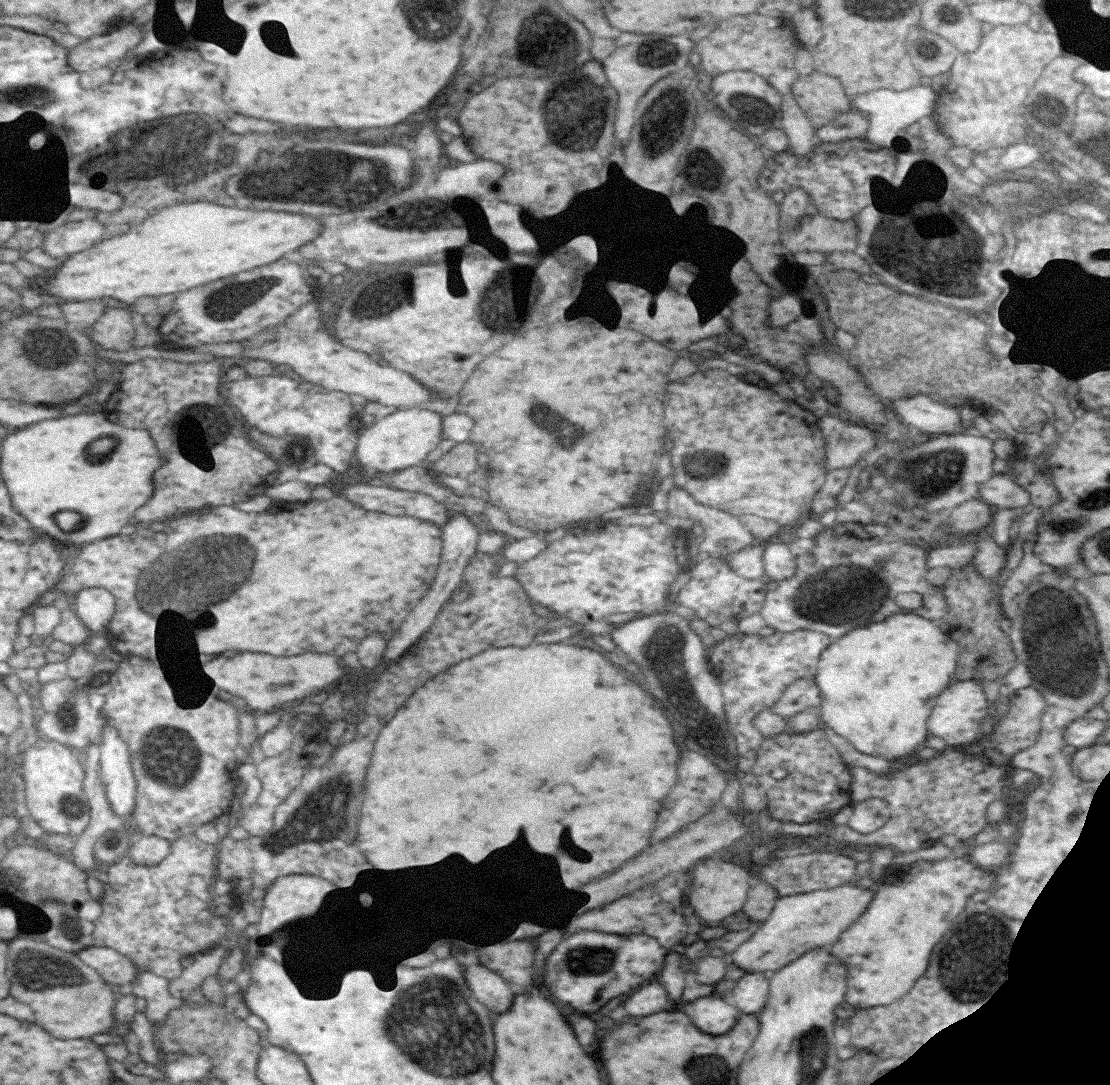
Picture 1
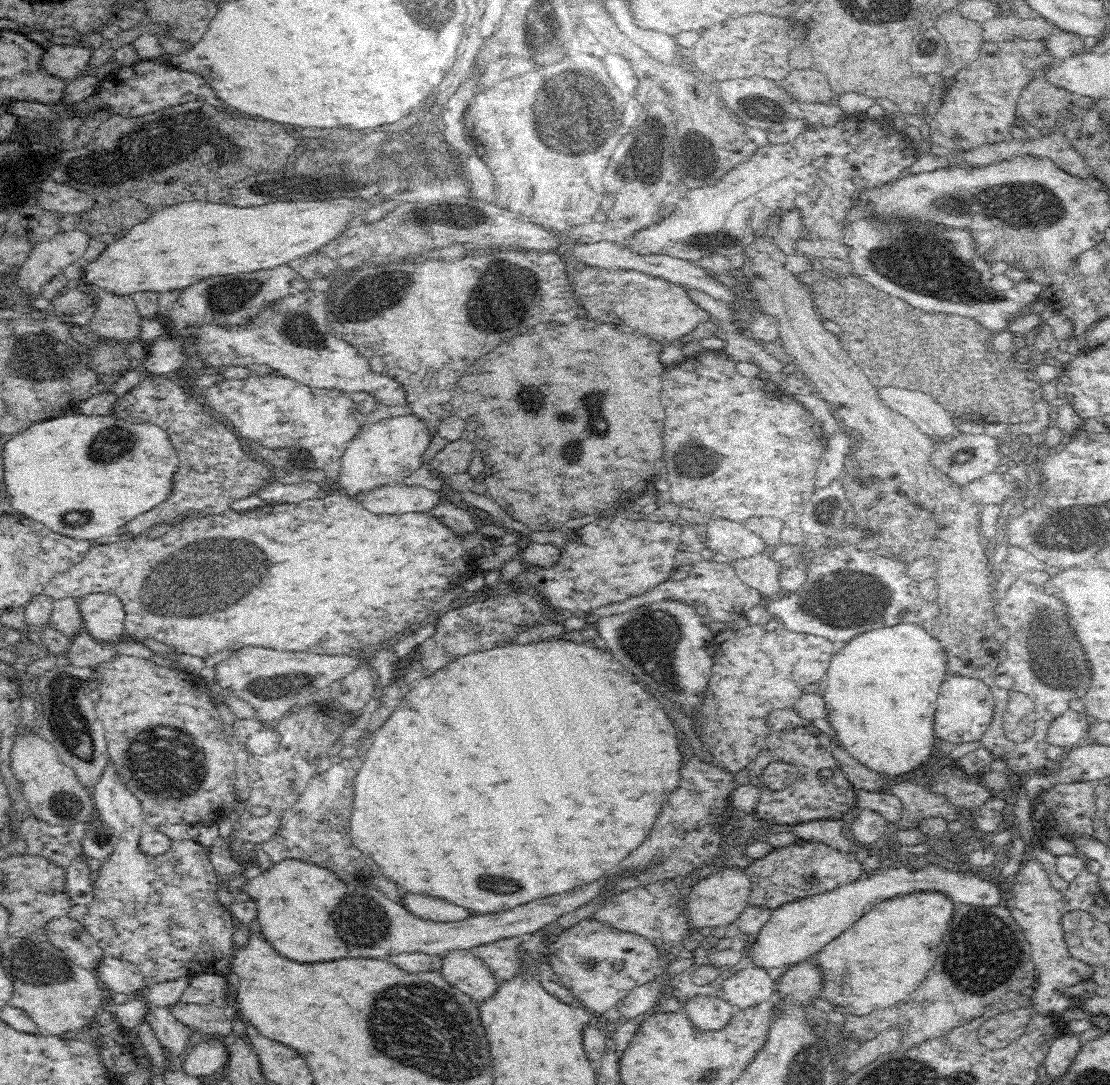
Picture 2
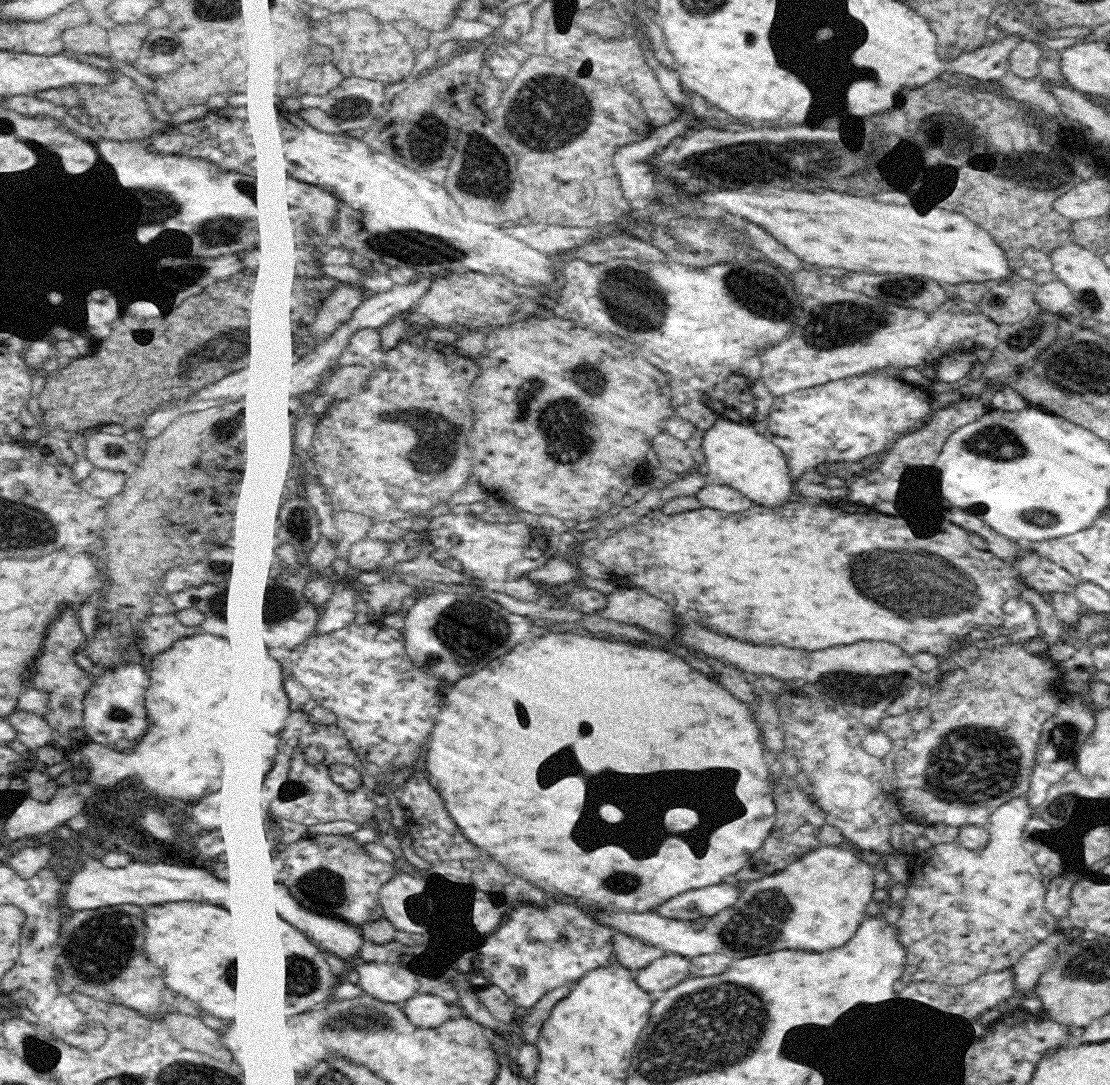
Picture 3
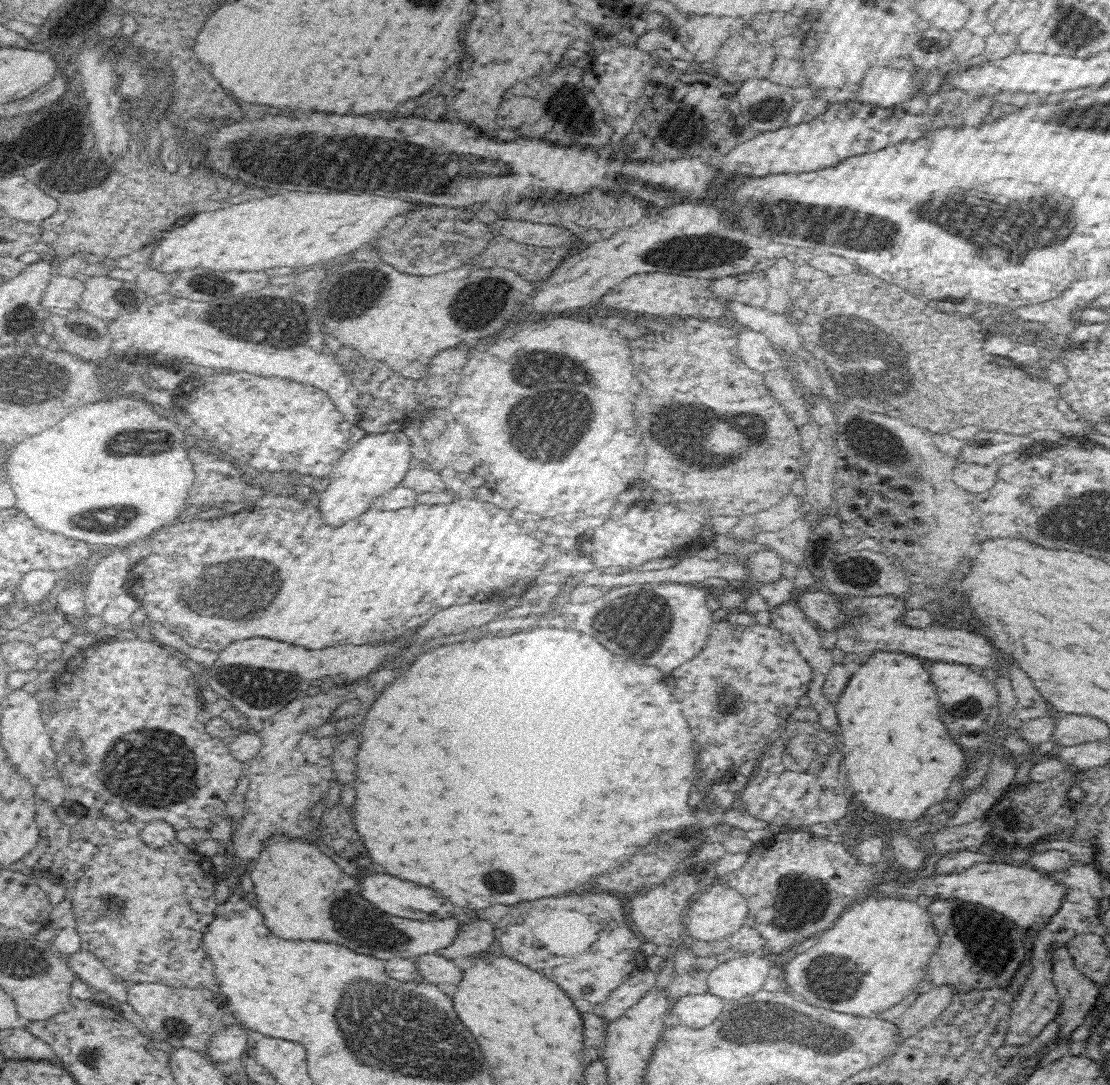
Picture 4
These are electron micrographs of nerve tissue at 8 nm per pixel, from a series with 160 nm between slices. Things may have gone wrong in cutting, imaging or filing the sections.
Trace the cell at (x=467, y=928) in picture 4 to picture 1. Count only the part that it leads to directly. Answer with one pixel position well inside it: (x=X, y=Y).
(x=514, y=962)

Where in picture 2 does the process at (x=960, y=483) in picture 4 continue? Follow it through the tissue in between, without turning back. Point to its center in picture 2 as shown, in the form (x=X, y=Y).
(x=986, y=490)

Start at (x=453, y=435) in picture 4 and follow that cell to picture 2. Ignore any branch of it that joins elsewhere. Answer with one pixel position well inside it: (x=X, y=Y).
(x=455, y=458)

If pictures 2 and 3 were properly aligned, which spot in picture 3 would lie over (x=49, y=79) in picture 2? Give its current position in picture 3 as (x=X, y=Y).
(x=1080, y=79)

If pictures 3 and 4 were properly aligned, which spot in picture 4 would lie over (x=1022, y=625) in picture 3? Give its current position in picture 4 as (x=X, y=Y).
(x=110, y=625)

